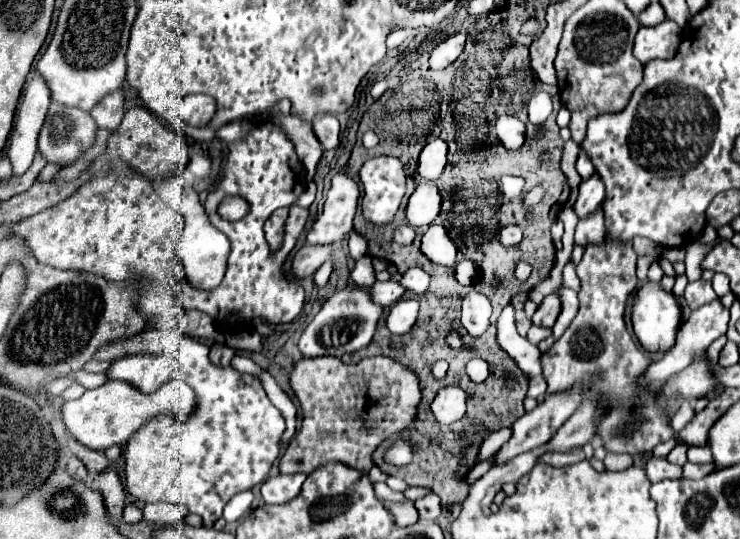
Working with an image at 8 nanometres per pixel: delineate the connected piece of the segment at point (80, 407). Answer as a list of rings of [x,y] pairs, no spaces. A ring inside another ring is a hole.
[[[178,378],[168,380],[164,386],[160,386],[150,394],[144,394],[142,390],[122,380],[108,380],[106,384],[94,390],[86,390],[80,398],[68,400],[62,408],[66,430],[72,434],[72,438],[76,438],[78,442],[82,442],[92,450],[106,450],[114,444],[126,444],[134,432],[138,432],[148,420],[156,418],[158,414],[168,414],[178,418],[180,422],[186,422],[194,410],[196,410],[194,390],[186,386],[184,380]]]

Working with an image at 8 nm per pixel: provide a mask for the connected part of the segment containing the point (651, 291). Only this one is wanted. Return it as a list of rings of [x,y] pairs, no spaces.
[[[648,282],[636,294],[636,300],[634,300],[634,306],[632,306],[632,324],[634,324],[634,334],[640,340],[644,350],[648,350],[648,352],[668,352],[674,346],[678,328],[682,324],[682,310],[680,310],[678,298],[672,292],[662,290],[660,284]]]

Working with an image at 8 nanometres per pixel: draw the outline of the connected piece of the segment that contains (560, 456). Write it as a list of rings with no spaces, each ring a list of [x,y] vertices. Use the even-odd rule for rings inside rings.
[[[576,448],[576,450],[570,450],[570,452],[546,452],[542,458],[538,458],[538,462],[544,462],[544,464],[556,466],[556,468],[576,464],[576,462],[582,462],[582,460],[584,460],[582,448]]]

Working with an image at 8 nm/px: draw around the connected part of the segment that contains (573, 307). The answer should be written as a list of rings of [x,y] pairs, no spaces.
[[[562,285],[558,289],[558,293],[562,301],[562,309],[558,320],[556,320],[556,324],[554,324],[554,328],[552,328],[552,336],[554,336],[556,340],[558,340],[558,338],[562,336],[562,332],[570,326],[570,322],[574,320],[576,312],[578,312],[578,298],[577,295],[574,295],[574,293],[576,293],[575,291]]]

